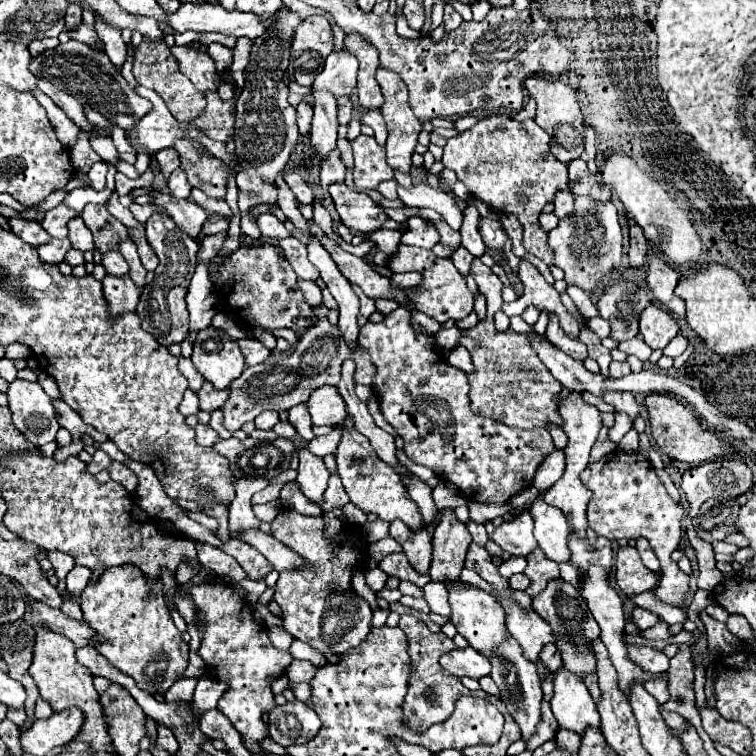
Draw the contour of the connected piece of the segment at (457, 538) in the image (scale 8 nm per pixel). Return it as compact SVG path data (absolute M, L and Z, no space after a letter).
M443 509L443 519L433 533L433 563L429 567L431 581L451 585L459 579L465 553L471 543L467 525L455 519L453 509Z

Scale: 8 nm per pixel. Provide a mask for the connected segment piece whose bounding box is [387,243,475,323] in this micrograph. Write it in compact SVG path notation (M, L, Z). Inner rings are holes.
M399 245L397 251L389 257L387 265L391 267L393 273L405 273L405 271L419 271L423 275L423 283L419 285L421 293L417 293L415 301L417 301L417 309L423 311L425 315L437 319L439 323L445 323L447 319L463 319L465 315L469 315L473 311L473 295L465 285L463 275L455 269L451 259L443 259L437 257L433 251L429 249L421 249L421 247L411 247L411 245Z

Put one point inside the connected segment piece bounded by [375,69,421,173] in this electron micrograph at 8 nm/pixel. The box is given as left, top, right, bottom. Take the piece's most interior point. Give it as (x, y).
(403, 126)

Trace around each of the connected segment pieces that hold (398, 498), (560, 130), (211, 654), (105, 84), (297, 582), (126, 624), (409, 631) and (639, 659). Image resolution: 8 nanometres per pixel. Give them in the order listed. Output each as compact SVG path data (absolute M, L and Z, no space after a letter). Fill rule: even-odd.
M345 427L341 441L337 445L335 457L337 457L337 465L339 465L339 477L355 507L359 507L367 515L371 513L377 519L383 519L389 523L393 519L401 519L413 533L417 533L425 527L421 511L419 511L417 503L407 495L407 487L401 483L401 477L395 473L395 469L389 469L389 465L385 465L377 457L377 453L373 453L373 447L369 445L369 439L365 435L357 433L355 429Z
M529 77L525 81L525 89L537 101L535 123L549 133L549 137L551 137L551 141L549 141L551 153L561 163L569 163L569 161L581 157L581 153L583 153L585 125L583 125L583 115L579 111L579 105L577 105L573 89L569 85L565 85L565 83L561 83L561 81L553 81L551 83L551 81L543 79L543 77Z
M213 581L191 589L195 607L205 613L205 635L199 647L199 655L207 665L207 675L227 683L227 691L219 699L217 709L227 715L233 727L241 733L243 743L249 751L259 753L259 739L267 737L267 725L263 723L263 713L275 709L275 695L271 683L279 673L283 673L293 661L289 651L277 649L261 623L257 623L243 599L235 593L233 585L223 581Z
M71 39L65 45L57 45L55 49L43 51L41 55L31 59L29 71L35 77L51 81L59 89L65 89L67 93L77 97L83 105L99 111L101 115L105 115L107 119L115 121L125 131L133 127L133 121L141 119L145 113L149 113L153 109L151 101L139 97L129 87L129 83L123 79L121 73L117 73L115 65L109 61L109 57L105 53L93 51L89 45L85 45L81 41L73 41Z
M281 509L275 521L271 523L273 537L289 545L293 551L301 553L301 557L309 561L309 569L301 569L297 573L281 573L275 585L273 599L283 611L283 627L295 639L309 643L321 653L347 653L349 649L359 647L371 631L373 613L367 601L357 597L351 589L353 571L363 567L363 561L367 559L367 553L363 549L353 547L353 543L361 541L363 535L357 525L347 523L345 529L349 531L339 533L339 547L333 549L323 537L321 517L305 517L291 509Z
M135 565L107 569L97 585L87 585L81 593L81 611L95 631L95 649L119 671L133 677L137 687L157 695L183 677L189 661L189 647L175 627L161 597L161 583L149 585Z
M403 615L399 621L399 627L407 635L409 655L415 665L413 677L409 679L409 691L405 695L405 705L403 705L405 719L403 721L407 727L423 732L433 723L445 721L449 713L453 713L453 705L461 695L469 695L469 693L473 695L475 691L469 691L467 687L463 687L463 683L457 677L453 677L451 673L445 673L445 669L441 669L439 665L439 657L455 647L455 643L449 637L445 637L443 633L431 633L427 625L413 615Z
M629 645L629 659L649 671L667 671L669 667L669 657L663 651L655 651L651 647Z

